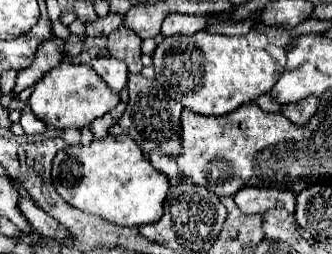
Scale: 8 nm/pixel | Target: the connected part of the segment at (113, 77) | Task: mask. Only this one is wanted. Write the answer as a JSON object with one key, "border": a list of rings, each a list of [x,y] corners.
{"border":[[[97,56],[91,60],[91,68],[109,84],[111,90],[121,92],[123,86],[127,84],[127,66],[123,66],[123,62],[119,62],[117,58],[109,58],[109,56]]]}

